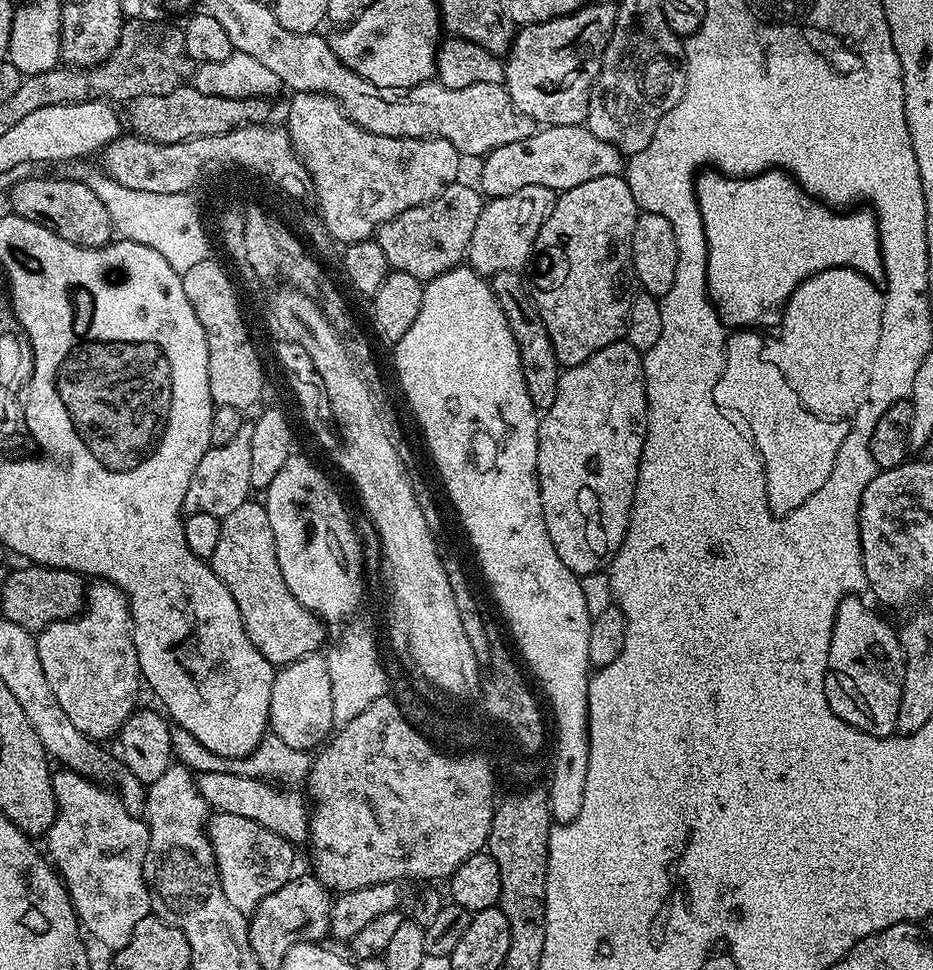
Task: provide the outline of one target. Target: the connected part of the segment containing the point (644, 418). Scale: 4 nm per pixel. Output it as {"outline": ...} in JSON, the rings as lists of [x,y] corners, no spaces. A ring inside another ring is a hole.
{"outline":[[[627,339],[616,340],[610,346],[590,354],[586,362],[582,362],[573,368],[563,369],[558,382],[558,395],[554,397],[554,403],[550,410],[546,410],[540,416],[540,429],[538,430],[538,462],[536,463],[536,477],[540,483],[540,497],[542,498],[542,514],[546,518],[546,530],[550,534],[550,542],[554,542],[554,550],[562,562],[571,572],[577,576],[590,575],[607,569],[616,552],[622,546],[624,535],[630,522],[630,510],[634,502],[634,490],[638,482],[638,466],[644,449],[644,436],[648,432],[648,399],[646,398],[646,386],[644,385],[644,361],[641,353],[634,346],[630,346]]]}

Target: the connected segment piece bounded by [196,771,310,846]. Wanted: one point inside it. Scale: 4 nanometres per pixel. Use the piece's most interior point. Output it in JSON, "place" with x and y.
{"place":[284,811]}

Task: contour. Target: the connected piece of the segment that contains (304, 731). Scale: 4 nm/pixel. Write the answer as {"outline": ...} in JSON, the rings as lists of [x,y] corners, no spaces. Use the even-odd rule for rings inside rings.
{"outline":[[[312,653],[288,665],[275,676],[270,692],[269,731],[281,738],[286,746],[300,751],[317,749],[333,733],[335,727],[333,695],[327,659]]]}

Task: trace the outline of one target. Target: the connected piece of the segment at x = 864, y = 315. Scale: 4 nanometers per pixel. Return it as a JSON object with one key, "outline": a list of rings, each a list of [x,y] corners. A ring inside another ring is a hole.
{"outline":[[[834,264],[826,266],[824,274],[806,272],[796,284],[794,290],[778,298],[776,294],[760,294],[764,298],[764,308],[754,320],[742,320],[740,316],[728,314],[722,308],[720,296],[718,300],[714,294],[704,294],[712,300],[712,308],[716,308],[724,318],[730,318],[740,330],[784,330],[782,336],[782,352],[780,364],[786,372],[786,378],[796,386],[802,400],[824,414],[860,414],[860,402],[867,395],[869,376],[876,364],[876,352],[880,352],[880,336],[884,336],[884,316],[888,312],[878,312],[880,298],[870,288],[870,274],[848,264]],[[768,298],[776,298],[770,306],[766,306]]]}

